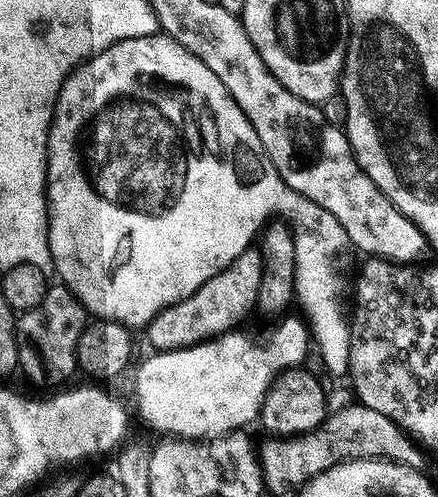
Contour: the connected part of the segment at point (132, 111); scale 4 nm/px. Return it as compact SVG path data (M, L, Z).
M160 32L114 42L100 54L91 55L63 79L59 99L55 102L55 117L51 119L51 131L47 133L47 235L58 281L75 293L88 315L128 328L150 326L161 311L193 296L197 288L244 254L254 243L251 241L254 238L256 241L260 231L276 217L279 208L306 209L307 202L305 196L285 184L265 152L261 136L257 136L253 124L249 124L245 112L241 112L225 84L221 84L193 52L177 44L177 40L168 34Z

